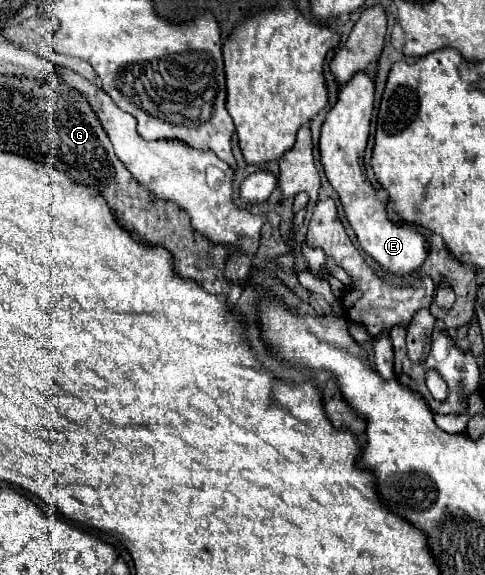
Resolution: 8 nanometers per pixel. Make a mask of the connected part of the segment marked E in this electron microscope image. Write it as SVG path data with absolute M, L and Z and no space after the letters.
M359 72L355 80L349 80L341 90L337 104L329 110L319 138L319 160L325 170L325 176L333 190L339 194L341 206L345 210L345 218L349 226L353 228L361 248L391 276L403 278L419 270L427 258L425 238L409 228L409 226L397 226L387 218L385 204L375 200L373 188L365 178L363 168L363 152L369 138L369 124L371 124L371 112L373 112L373 76L369 72Z

